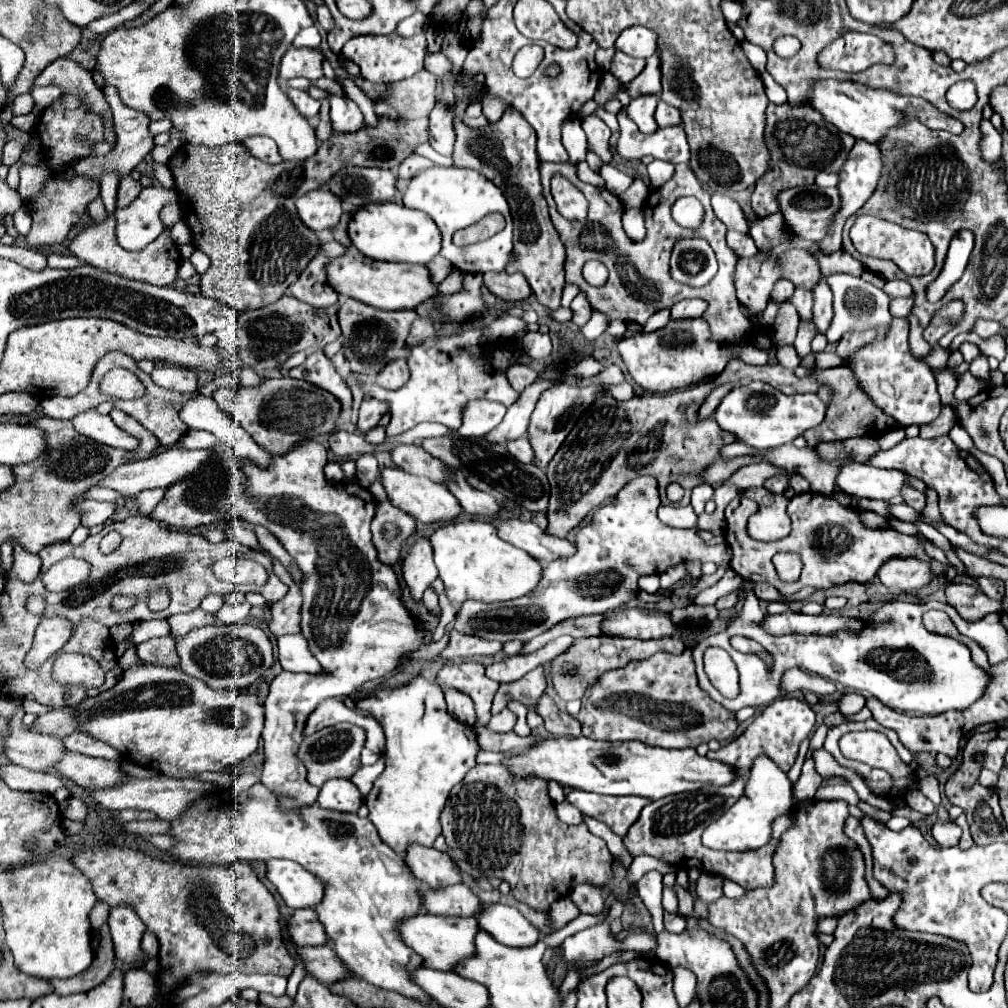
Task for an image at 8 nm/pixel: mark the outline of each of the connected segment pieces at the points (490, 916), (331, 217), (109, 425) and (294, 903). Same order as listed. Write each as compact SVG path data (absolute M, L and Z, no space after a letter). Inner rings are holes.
M501 903L483 905L477 911L475 919L477 919L477 927L493 935L493 939L501 945L529 947L539 939L537 927L533 927L517 909Z
M325 189L309 191L307 195L299 197L295 203L301 223L315 233L323 229L333 229L343 213L341 199L337 199L337 195Z
M87 409L87 411L79 413L79 415L75 415L71 419L71 423L81 435L85 435L85 437L89 437L93 441L99 441L103 445L119 447L119 449L127 449L127 451L137 447L135 437L127 435L125 431L121 431L111 421L109 415L101 415L97 409Z
M269 859L265 865L265 877L275 885L287 907L315 907L321 901L321 883L317 883L317 879L313 879L313 875L309 875L299 863Z

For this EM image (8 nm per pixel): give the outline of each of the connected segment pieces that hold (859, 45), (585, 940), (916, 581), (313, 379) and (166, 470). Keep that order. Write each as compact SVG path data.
M845 33L819 55L819 65L847 73L861 73L877 63L893 65L895 51L889 43L869 33Z
M605 921L597 927L591 927L567 937L561 945L565 959L575 961L577 967L589 967L589 963L595 963L597 959L601 959L601 955L623 949L623 943L611 939L609 933L611 931Z
M893 557L885 561L879 569L879 579L883 585L893 589L923 589L931 583L933 571L929 563L917 559L917 557Z
M311 351L305 359L303 365L293 367L289 371L293 379L303 379L307 383L313 383L325 391L329 391L337 401L341 403L341 415L351 411L353 405L353 395L347 385L347 381L335 371L331 359L323 351Z
M167 449L161 451L159 455L153 455L149 459L143 461L135 461L135 463L125 463L119 465L113 475L101 479L97 483L97 487L109 487L119 491L123 497L133 497L143 489L157 489L157 487L169 487L175 481L181 481L183 477L187 477L189 473L193 473L195 469L199 469L207 459L211 457L211 451L185 451L185 449Z

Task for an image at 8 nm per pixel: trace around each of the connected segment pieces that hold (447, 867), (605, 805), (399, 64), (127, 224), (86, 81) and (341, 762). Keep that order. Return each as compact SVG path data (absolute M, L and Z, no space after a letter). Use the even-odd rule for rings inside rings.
M409 843L403 859L413 877L419 883L427 883L427 887L445 887L461 881L461 873L449 855L433 847Z
M571 791L567 793L567 799L581 813L603 821L621 837L635 823L641 809L651 801L645 797L609 797L609 795L593 795L583 791Z
M399 33L393 35L359 35L349 39L343 47L343 55L359 65L361 77L371 83L395 83L413 77L424 68L427 41L425 33L418 33L413 37L401 37Z
M155 185L143 189L129 207L117 209L115 219L117 219L119 245L127 251L141 251L149 243L153 243L163 231L159 211L167 203L175 201L177 201L175 189Z
M61 57L49 63L43 73L35 79L35 87L41 85L61 85L63 93L73 93L85 99L95 111L101 111L105 115L105 127L107 127L107 141L113 145L113 127L111 127L111 115L109 115L109 105L103 97L103 91L95 85L91 71L81 67L79 63Z
M349 723L325 727L325 729L309 735L309 737L305 737L303 743L299 745L297 757L301 759L301 763L307 769L307 780L311 781L313 785L321 787L325 781L329 781L333 777L349 779L361 767L359 755L361 755L363 743L365 743L363 737L365 737L365 733L359 727L353 727Z

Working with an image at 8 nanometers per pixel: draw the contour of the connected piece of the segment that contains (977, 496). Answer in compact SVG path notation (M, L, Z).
M947 435L937 437L937 439L921 439L921 437L903 439L893 449L879 451L871 459L871 465L884 469L899 469L899 471L905 471L905 473L921 479L927 487L933 487L937 491L939 511L941 511L941 517L945 523L949 523L957 531L969 535L977 543L997 547L997 539L985 539L985 535L981 535L981 529L977 527L977 523L973 523L973 511L977 507L1001 503L1001 497L997 495L997 491L993 487L993 479L985 469L981 469L981 465L969 453L959 451Z

